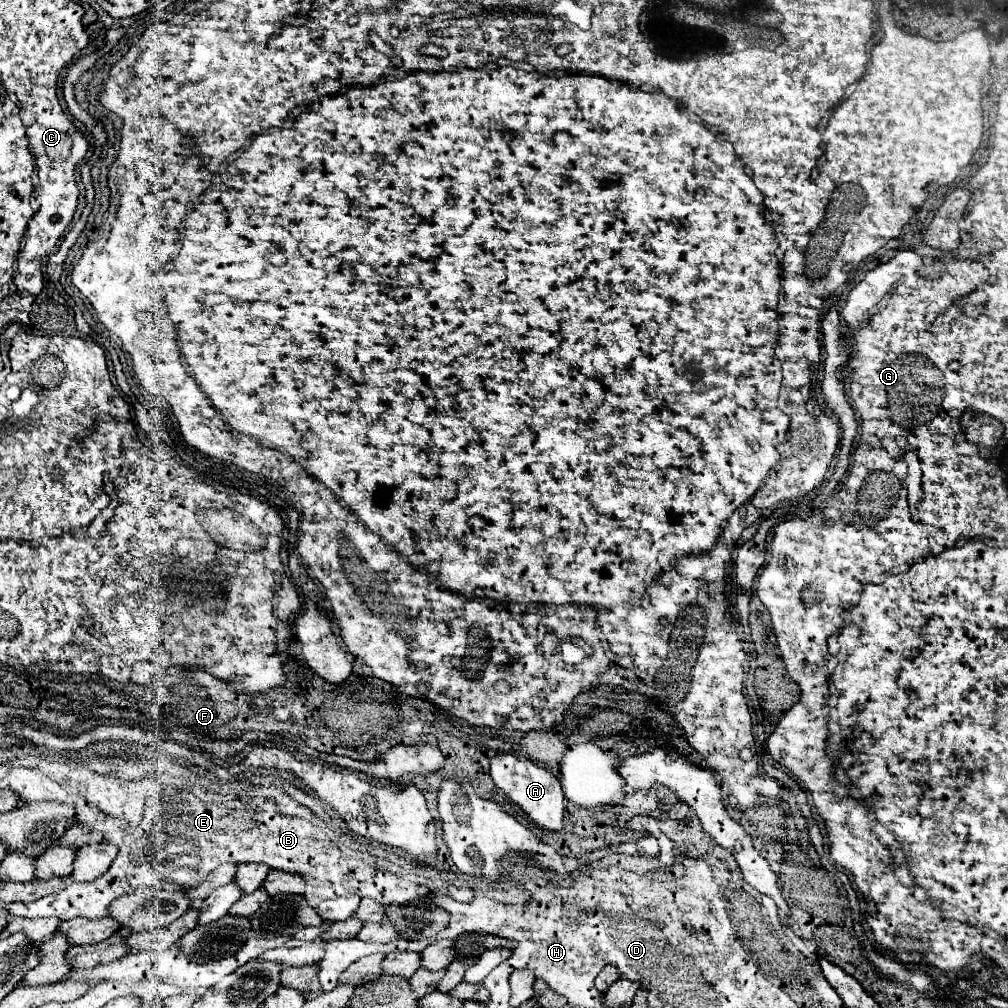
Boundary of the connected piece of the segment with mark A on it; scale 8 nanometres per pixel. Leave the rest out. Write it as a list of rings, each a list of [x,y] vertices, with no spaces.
[[[511,752],[511,754],[495,756],[491,760],[491,778],[523,812],[527,812],[533,818],[537,826],[551,832],[557,832],[563,828],[563,814],[565,814],[563,790],[559,780],[551,772],[535,766],[525,756]]]

